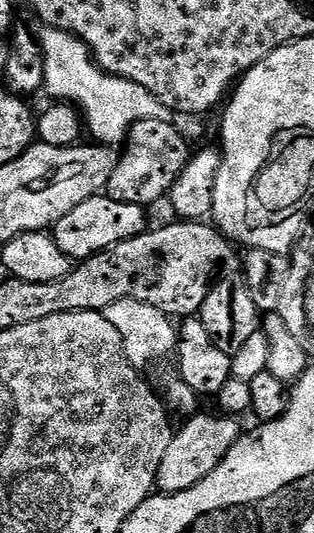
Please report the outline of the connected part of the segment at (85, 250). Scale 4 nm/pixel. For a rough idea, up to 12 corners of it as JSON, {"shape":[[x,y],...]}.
{"shape":[[98,195],[51,236],[80,263],[144,233],[146,210]]}

